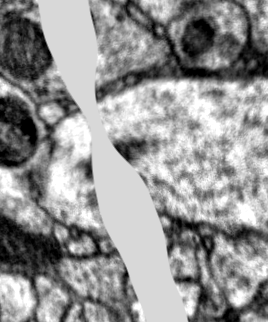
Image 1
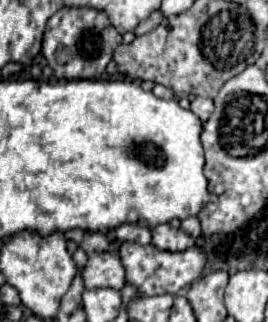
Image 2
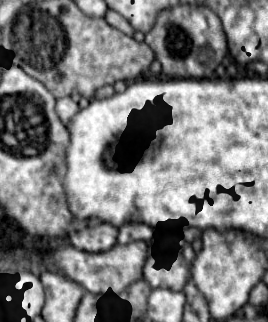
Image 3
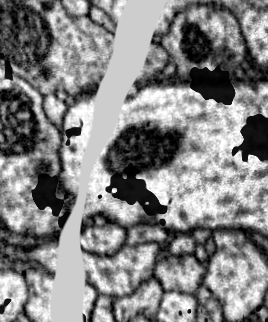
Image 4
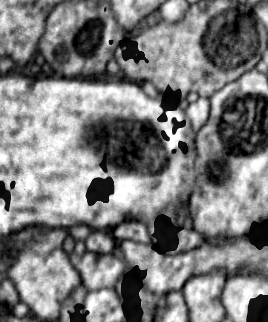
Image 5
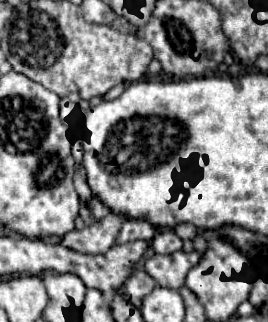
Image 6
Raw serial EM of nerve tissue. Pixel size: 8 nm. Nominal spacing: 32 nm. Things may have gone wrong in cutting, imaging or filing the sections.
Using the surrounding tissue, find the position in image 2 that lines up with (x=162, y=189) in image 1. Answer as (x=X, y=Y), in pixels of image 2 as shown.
(x=126, y=199)

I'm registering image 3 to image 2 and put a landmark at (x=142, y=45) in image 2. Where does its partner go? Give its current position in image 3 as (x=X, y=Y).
(x=125, y=45)

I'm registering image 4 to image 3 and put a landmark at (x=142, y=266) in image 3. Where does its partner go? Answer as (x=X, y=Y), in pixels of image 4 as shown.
(x=153, y=268)

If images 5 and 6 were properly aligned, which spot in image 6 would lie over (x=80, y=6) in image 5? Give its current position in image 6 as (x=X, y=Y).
(x=187, y=6)

